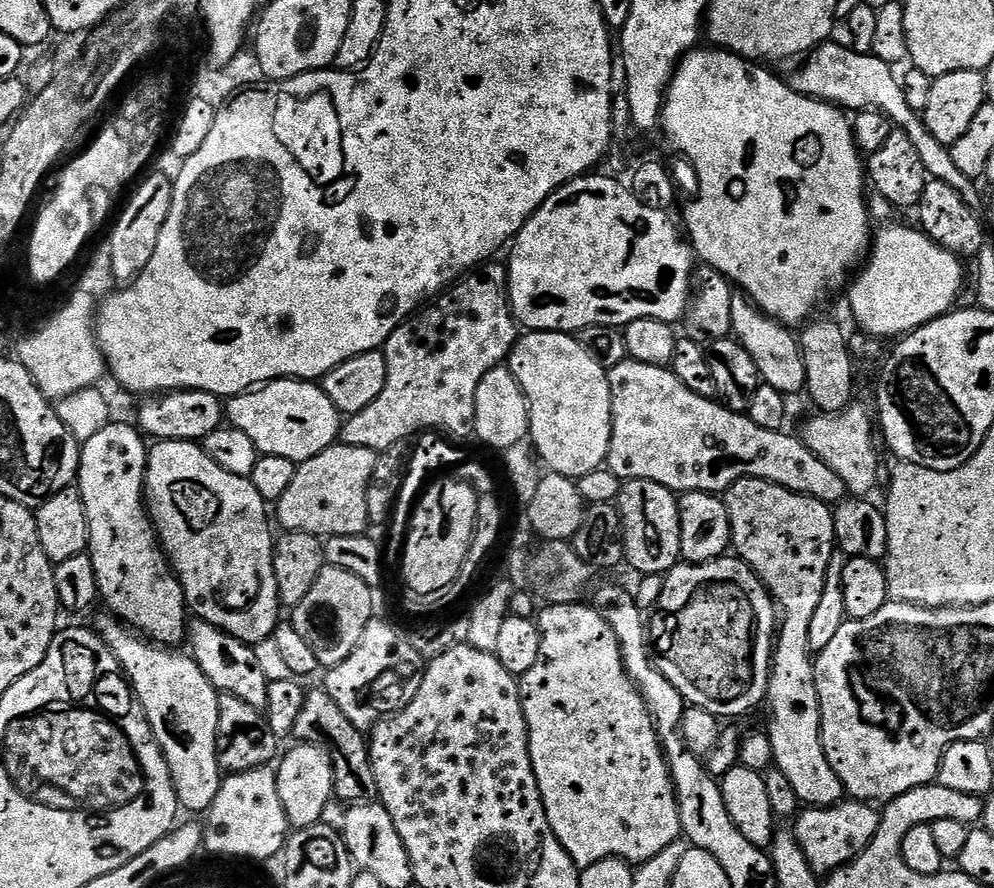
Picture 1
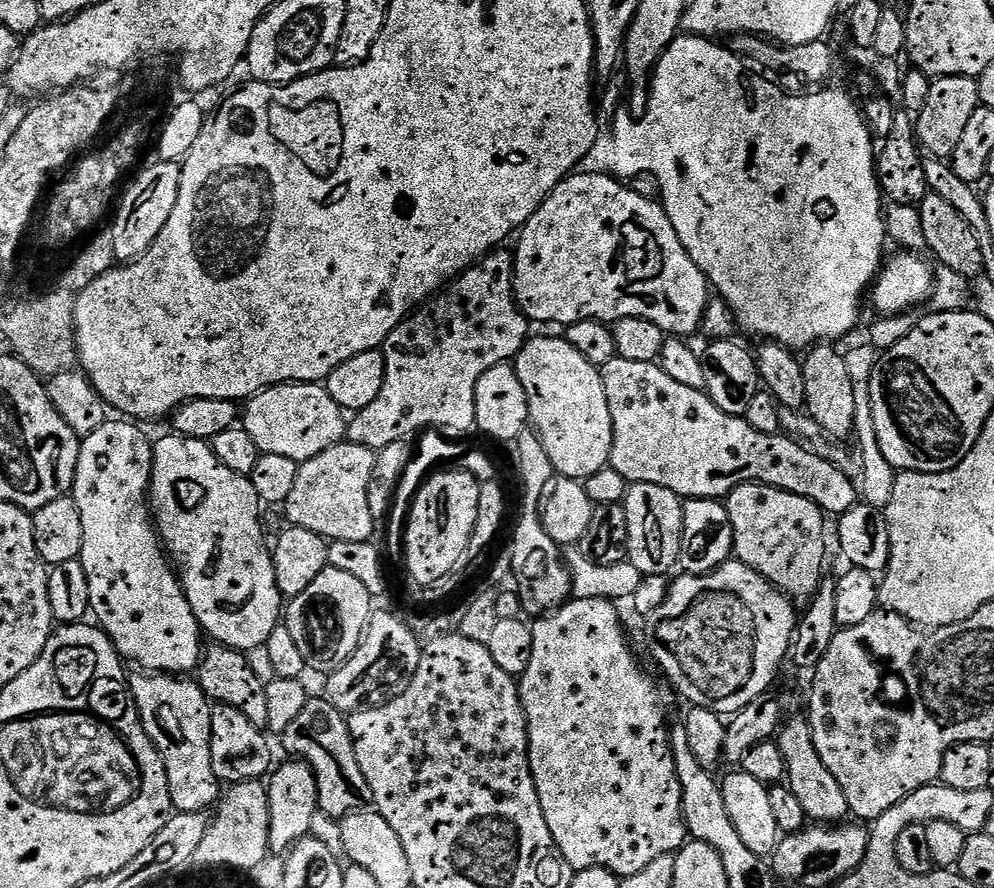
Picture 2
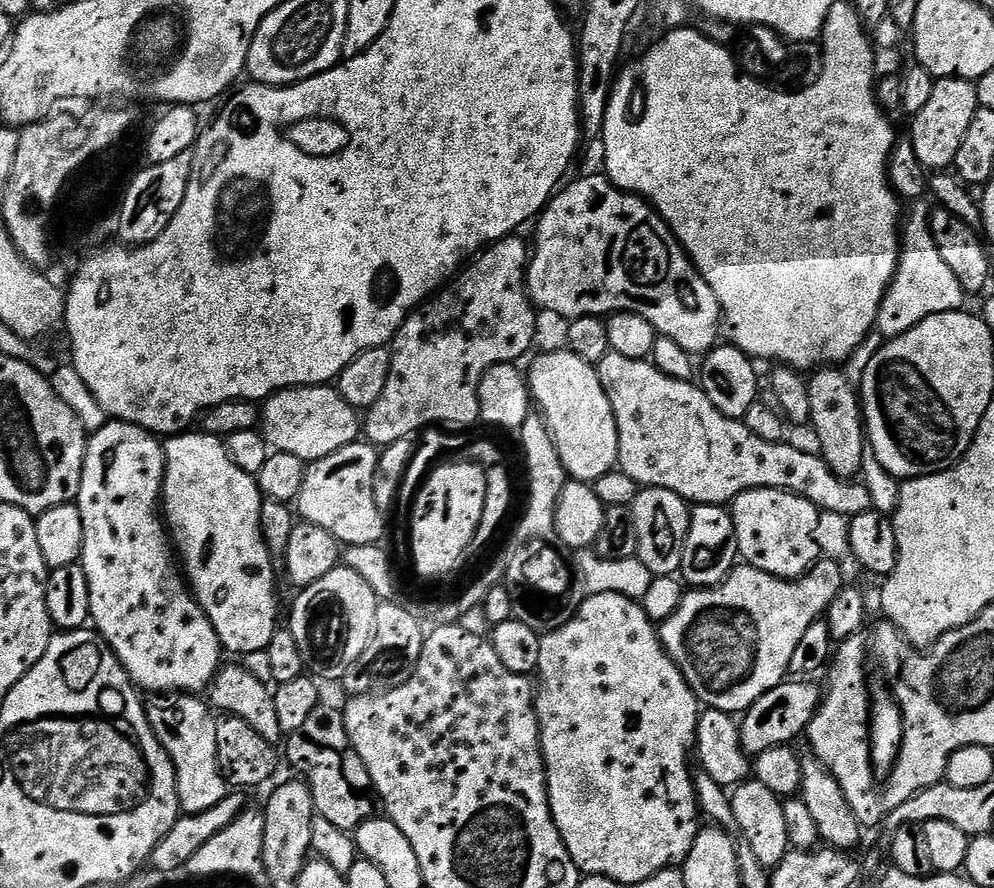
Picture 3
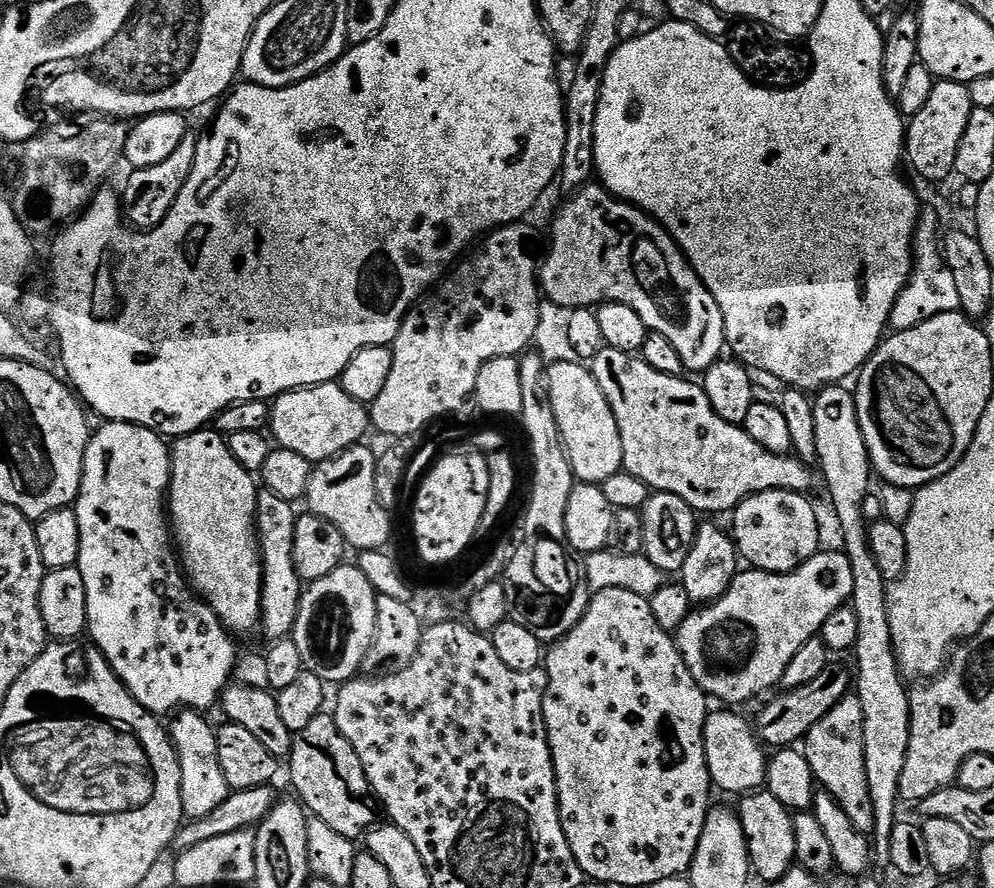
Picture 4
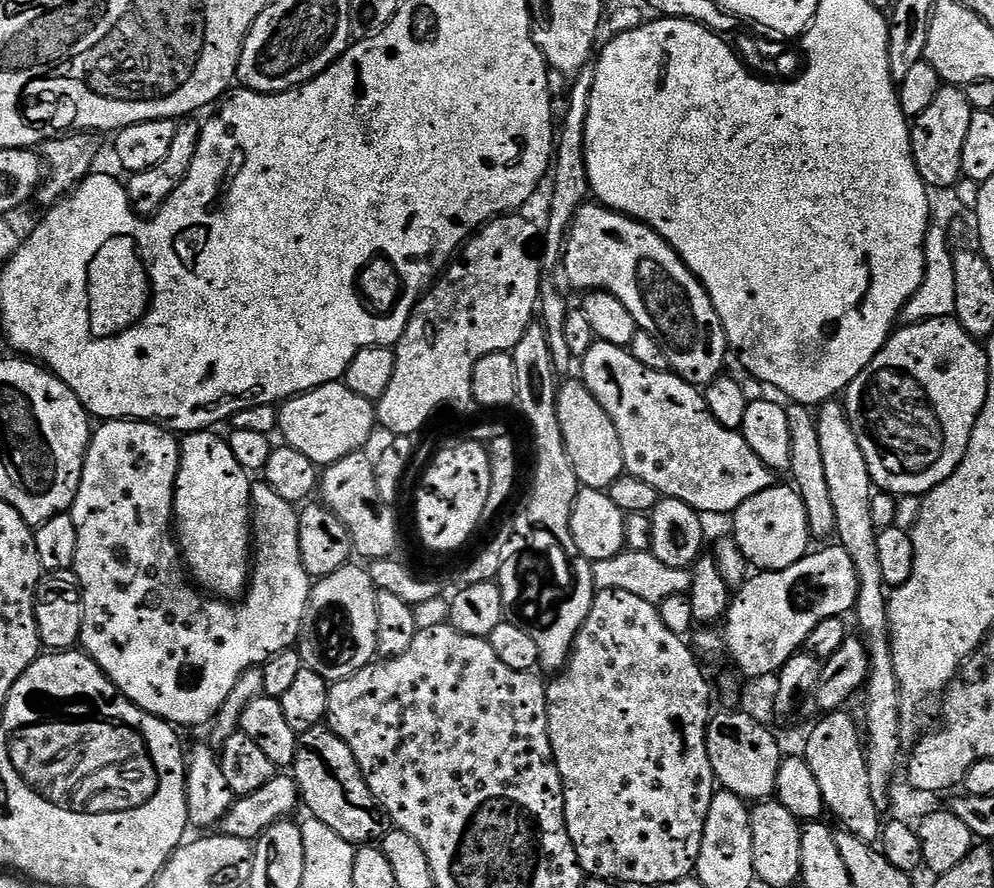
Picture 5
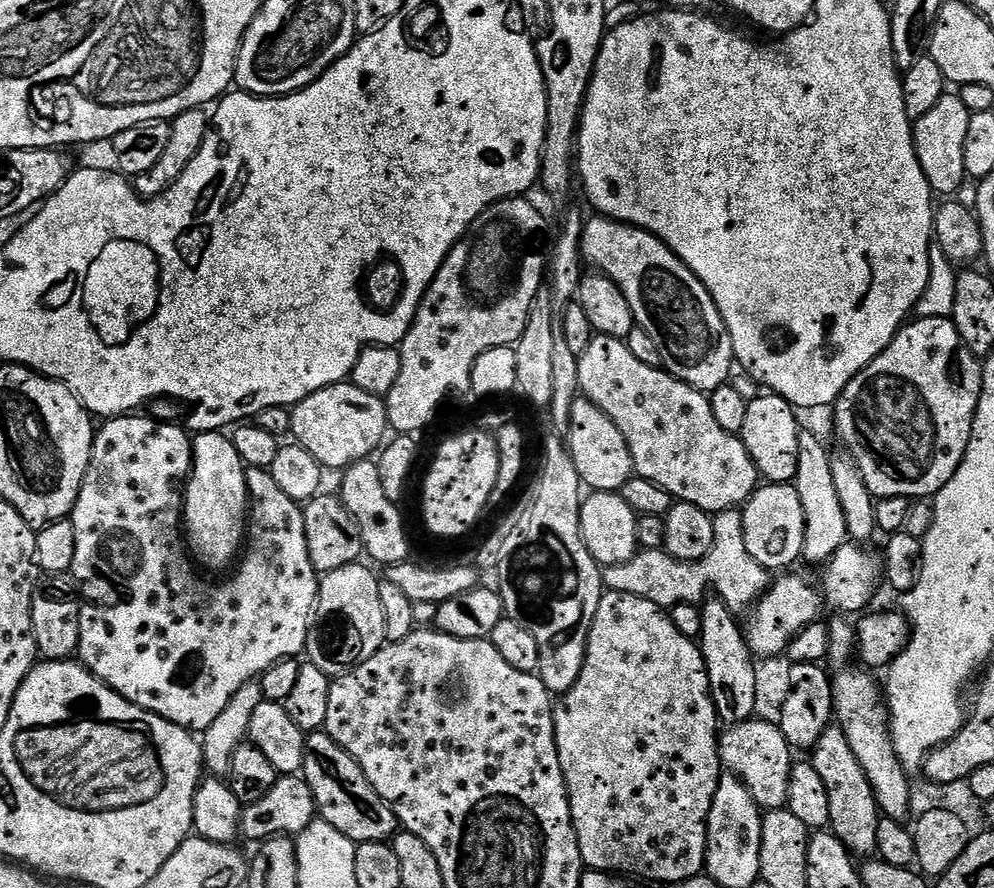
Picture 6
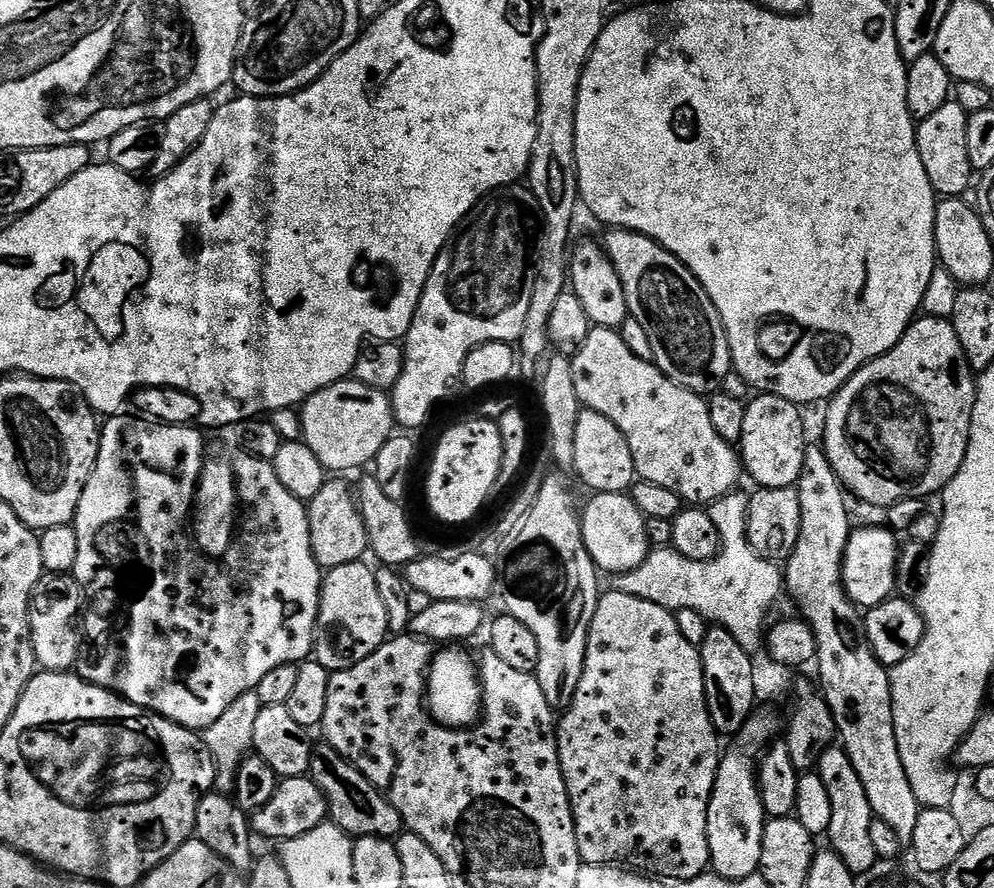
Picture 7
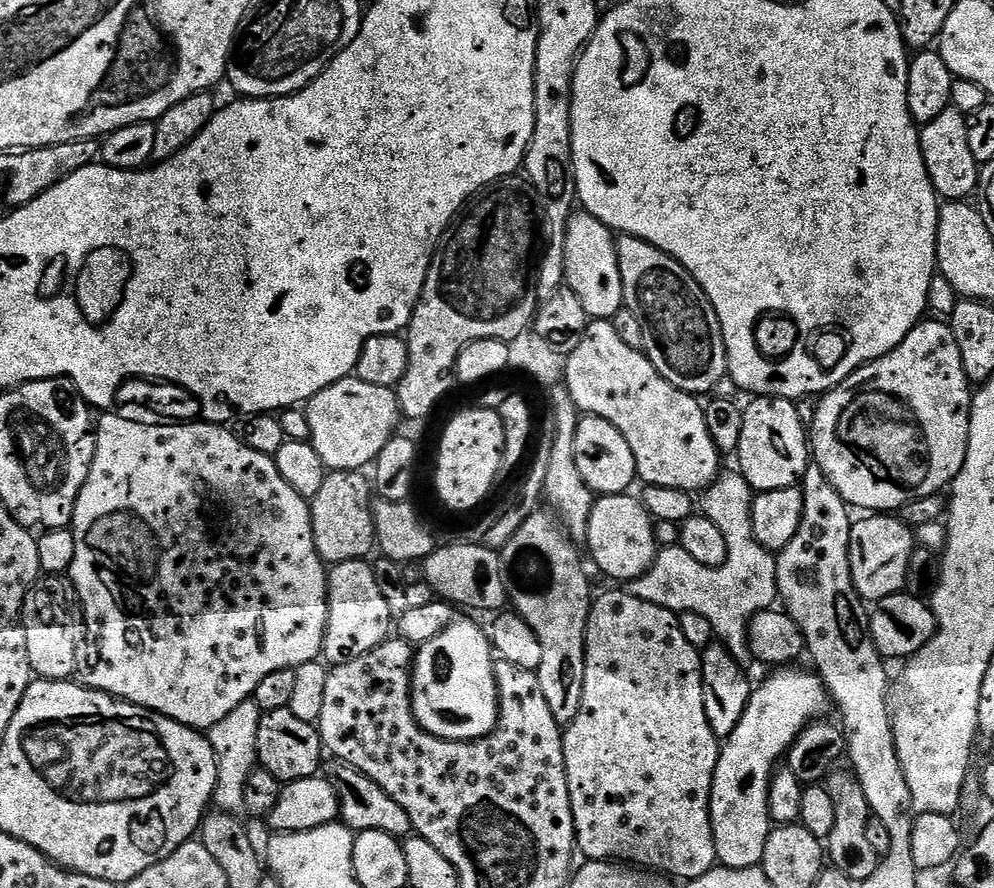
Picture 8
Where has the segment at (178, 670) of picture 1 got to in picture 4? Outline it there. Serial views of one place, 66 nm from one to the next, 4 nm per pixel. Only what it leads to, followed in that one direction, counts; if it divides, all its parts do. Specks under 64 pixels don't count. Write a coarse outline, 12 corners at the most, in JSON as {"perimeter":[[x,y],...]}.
{"perimeter":[[196,710],[171,717],[188,820],[214,814],[230,791],[216,728]]}

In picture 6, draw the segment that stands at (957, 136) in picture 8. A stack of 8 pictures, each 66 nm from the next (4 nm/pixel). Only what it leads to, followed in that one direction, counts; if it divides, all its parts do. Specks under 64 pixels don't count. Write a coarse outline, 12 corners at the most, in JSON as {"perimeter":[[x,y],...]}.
{"perimeter":[[938,98],[912,125],[918,166],[933,193],[966,183],[972,112]]}

